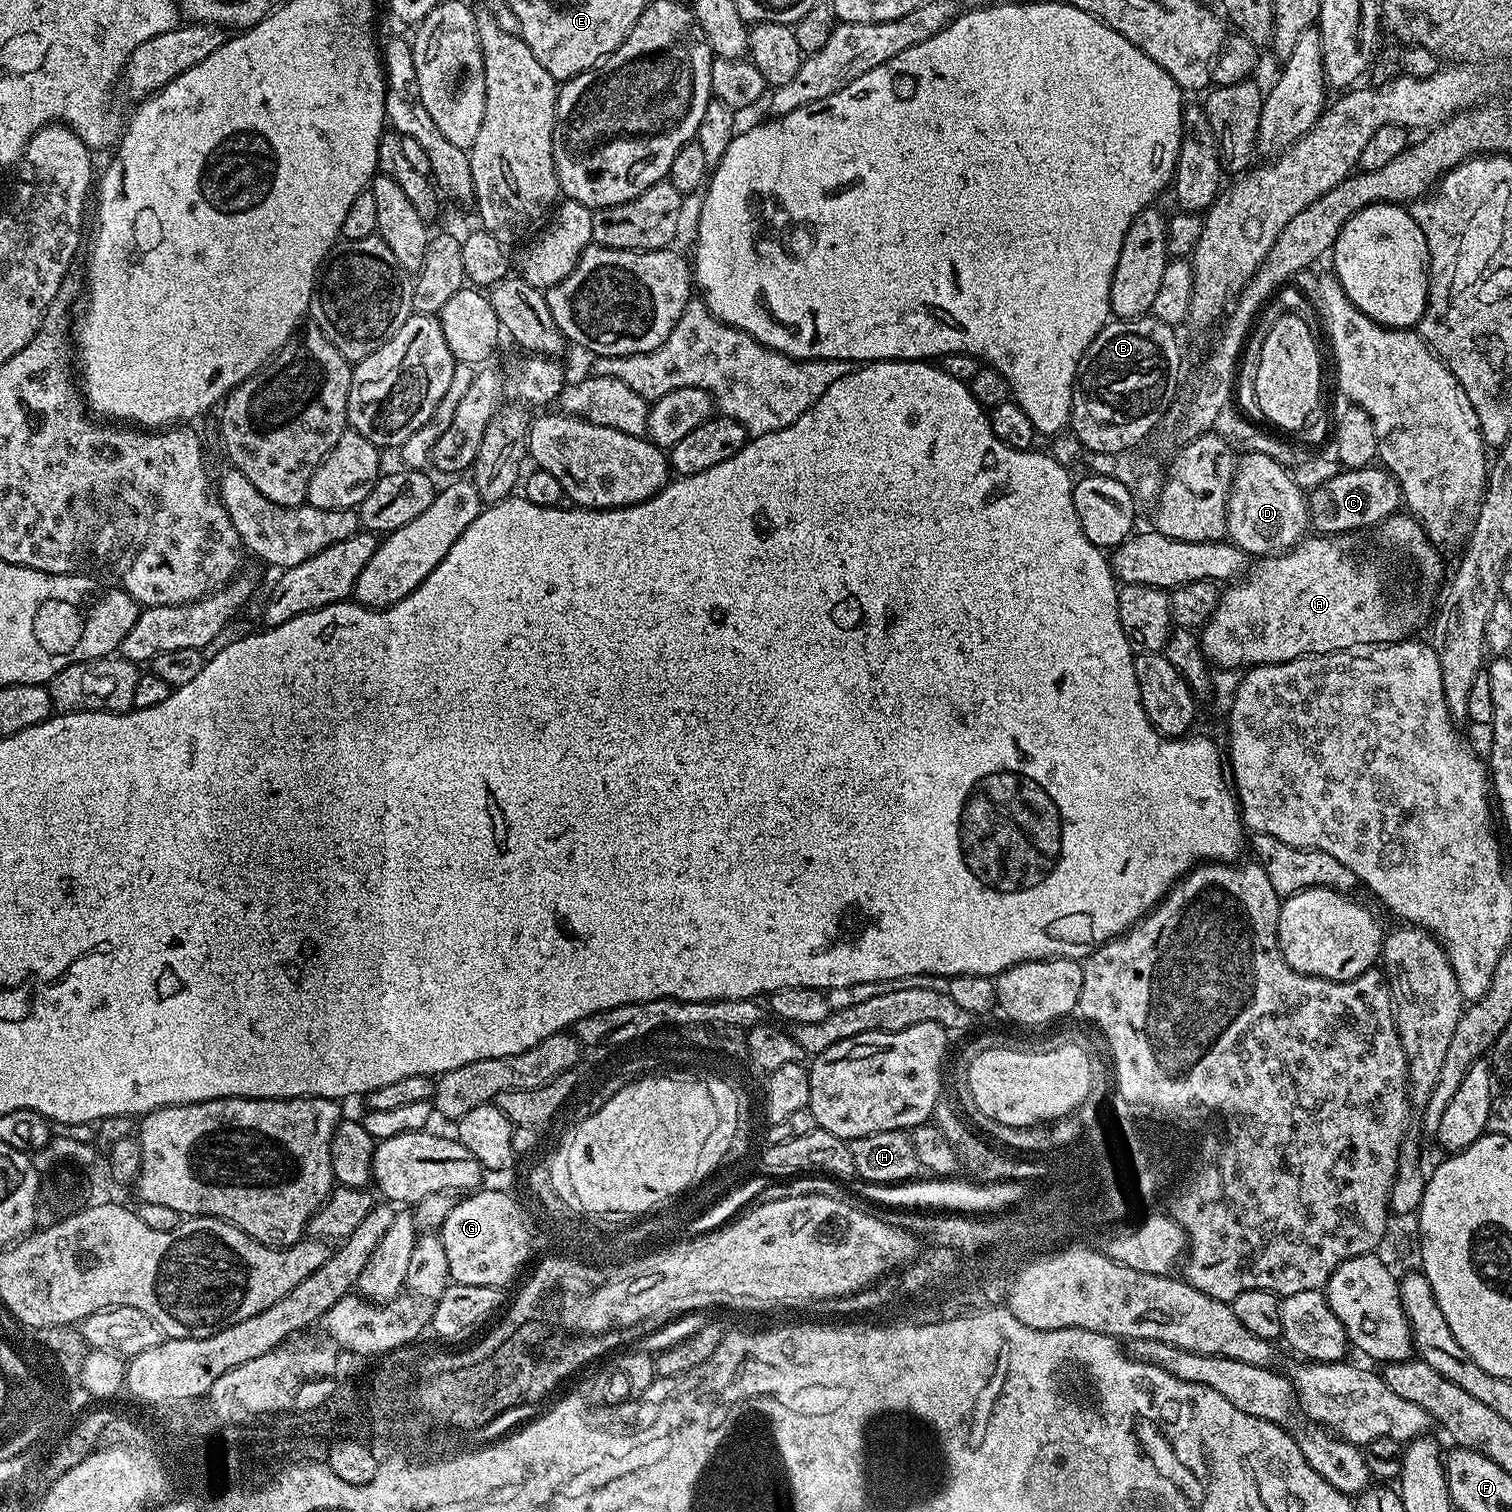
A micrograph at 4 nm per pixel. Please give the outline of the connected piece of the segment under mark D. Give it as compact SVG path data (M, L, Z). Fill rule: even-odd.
M1243 453L1237 459L1236 473L1232 488L1228 492L1228 534L1227 539L1252 558L1274 556L1277 552L1287 552L1305 539L1310 532L1308 518L1308 497L1305 489L1296 484L1291 471L1274 459L1262 453Z

